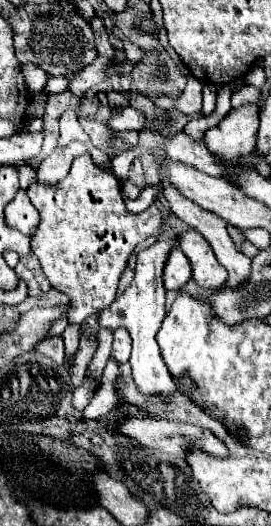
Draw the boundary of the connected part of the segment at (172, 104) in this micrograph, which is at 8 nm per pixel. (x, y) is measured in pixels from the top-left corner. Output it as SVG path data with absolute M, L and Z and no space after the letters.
M188 75L188 85L178 99L160 95L160 97L154 97L152 103L158 109L170 109L170 111L178 109L178 111L184 111L186 115L196 115L202 109L202 81Z

